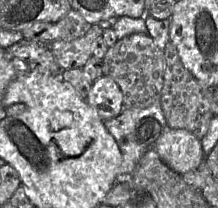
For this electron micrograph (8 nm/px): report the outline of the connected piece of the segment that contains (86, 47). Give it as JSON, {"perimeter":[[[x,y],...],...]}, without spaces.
{"perimeter":[[[94,24],[84,36],[71,41],[54,41],[49,45],[49,49],[61,70],[82,69],[89,58],[93,56],[93,43],[102,36],[102,33],[101,26]]]}

